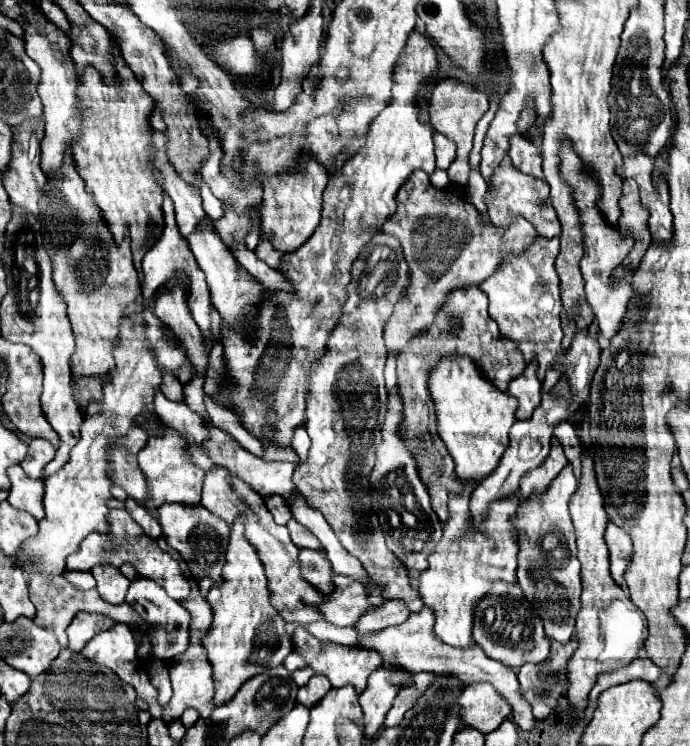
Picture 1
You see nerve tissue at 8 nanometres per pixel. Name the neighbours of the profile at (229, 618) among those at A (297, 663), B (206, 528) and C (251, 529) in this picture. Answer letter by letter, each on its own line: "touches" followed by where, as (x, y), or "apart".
A: touches (286, 656)
B: touches (223, 564)
C: touches (262, 565)

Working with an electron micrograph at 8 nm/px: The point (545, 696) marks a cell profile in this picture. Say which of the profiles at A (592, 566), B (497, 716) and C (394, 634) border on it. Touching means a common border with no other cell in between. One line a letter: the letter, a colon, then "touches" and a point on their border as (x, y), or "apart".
A: touches (569, 661)
B: apart
C: touches (526, 700)

